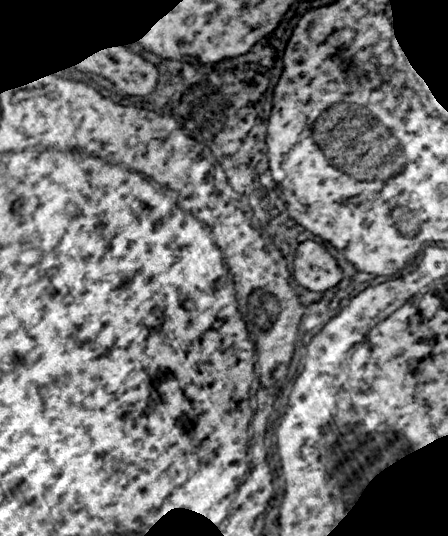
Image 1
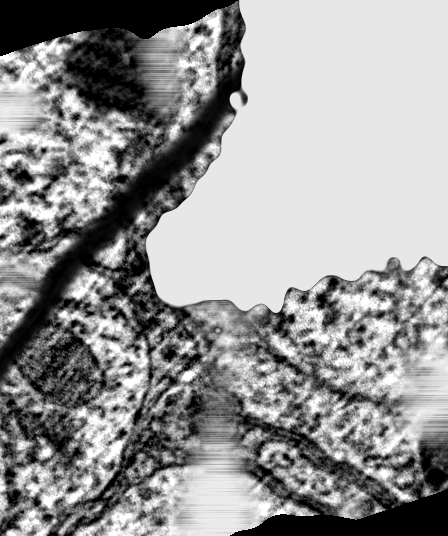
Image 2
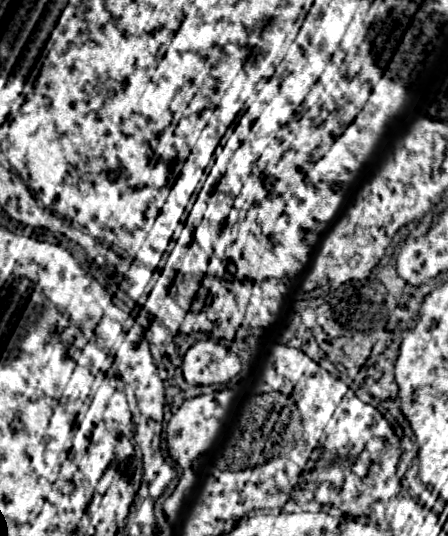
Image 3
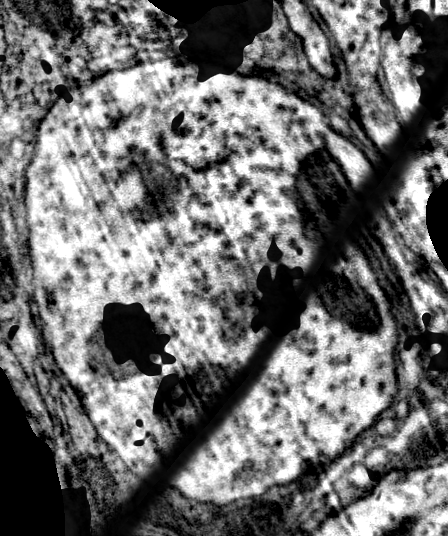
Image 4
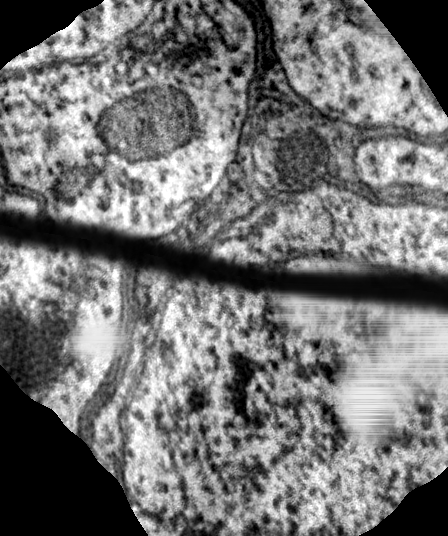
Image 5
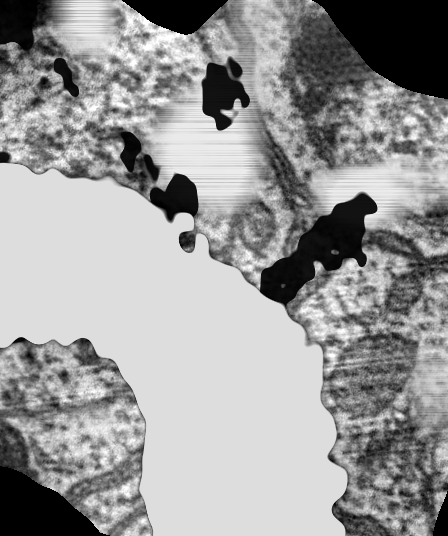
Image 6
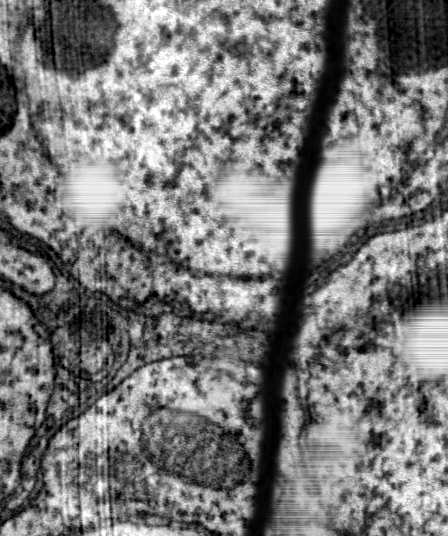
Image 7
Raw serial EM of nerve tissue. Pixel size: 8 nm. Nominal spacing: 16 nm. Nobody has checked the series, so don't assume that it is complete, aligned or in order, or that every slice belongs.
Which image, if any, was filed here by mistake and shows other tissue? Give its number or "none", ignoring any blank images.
4

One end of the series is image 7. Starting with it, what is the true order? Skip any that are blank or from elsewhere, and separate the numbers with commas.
7, 2, 3, 1, 5, 6

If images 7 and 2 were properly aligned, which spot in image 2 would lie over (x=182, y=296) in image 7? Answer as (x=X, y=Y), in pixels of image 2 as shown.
(x=207, y=322)

